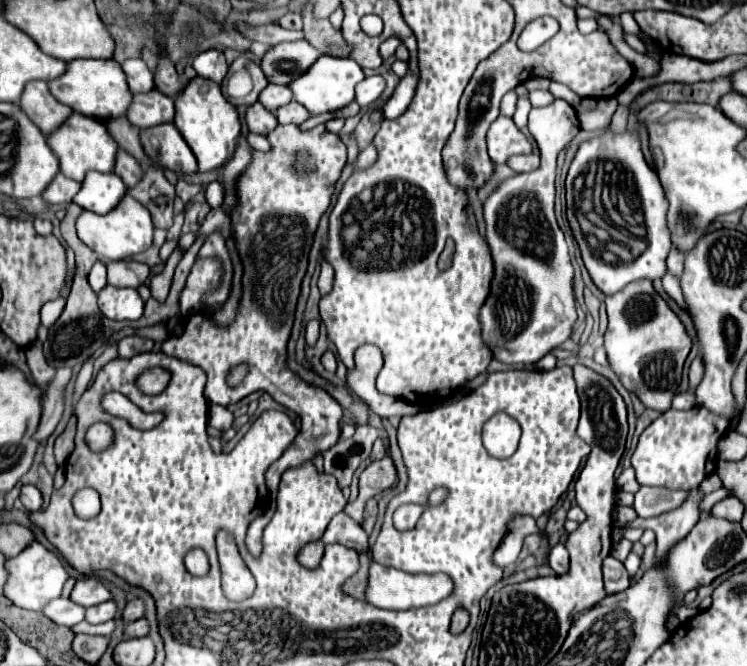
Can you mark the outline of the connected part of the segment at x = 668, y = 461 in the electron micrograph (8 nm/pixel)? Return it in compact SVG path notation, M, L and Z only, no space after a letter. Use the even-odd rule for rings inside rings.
M692 407L688 411L670 409L662 413L654 423L650 423L640 435L638 447L630 459L630 465L636 471L636 481L640 485L650 487L666 487L666 489L694 489L716 469L716 445L720 437L728 431L730 421L710 413L704 407Z

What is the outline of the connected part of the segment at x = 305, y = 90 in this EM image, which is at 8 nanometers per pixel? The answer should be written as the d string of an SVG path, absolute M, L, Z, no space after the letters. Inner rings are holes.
M320 55L318 61L308 69L308 73L302 73L292 81L288 87L292 89L294 101L304 105L312 115L326 113L326 111L336 111L350 101L354 101L354 87L364 79L362 67L348 59L348 57L332 57L332 55Z

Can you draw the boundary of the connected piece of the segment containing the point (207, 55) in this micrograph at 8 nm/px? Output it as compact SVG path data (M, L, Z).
M208 49L204 53L198 53L192 61L192 67L196 69L198 75L212 79L216 83L222 83L222 79L226 77L226 71L228 71L228 63L226 63L224 55L216 49Z

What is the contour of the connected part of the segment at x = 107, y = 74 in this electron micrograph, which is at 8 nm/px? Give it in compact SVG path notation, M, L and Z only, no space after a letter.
M76 59L68 61L68 73L64 77L58 77L56 81L50 81L50 93L64 105L72 107L76 113L82 113L86 117L94 117L100 121L108 121L120 115L126 115L126 109L132 101L132 93L126 85L124 71L120 63L114 59Z

